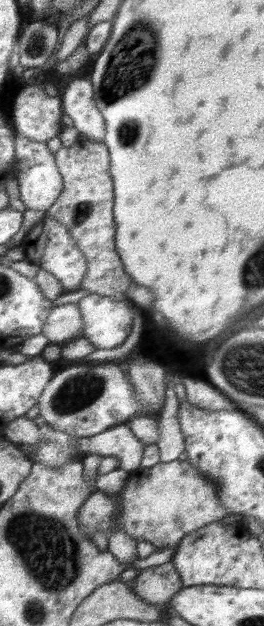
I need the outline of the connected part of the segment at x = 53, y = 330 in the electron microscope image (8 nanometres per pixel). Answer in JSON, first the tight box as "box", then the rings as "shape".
{"box":[42,303,84,346],"shape":[[[74,303],[53,306],[42,325],[42,334],[50,346],[63,346],[75,338],[82,338],[84,332],[80,310]]]}

